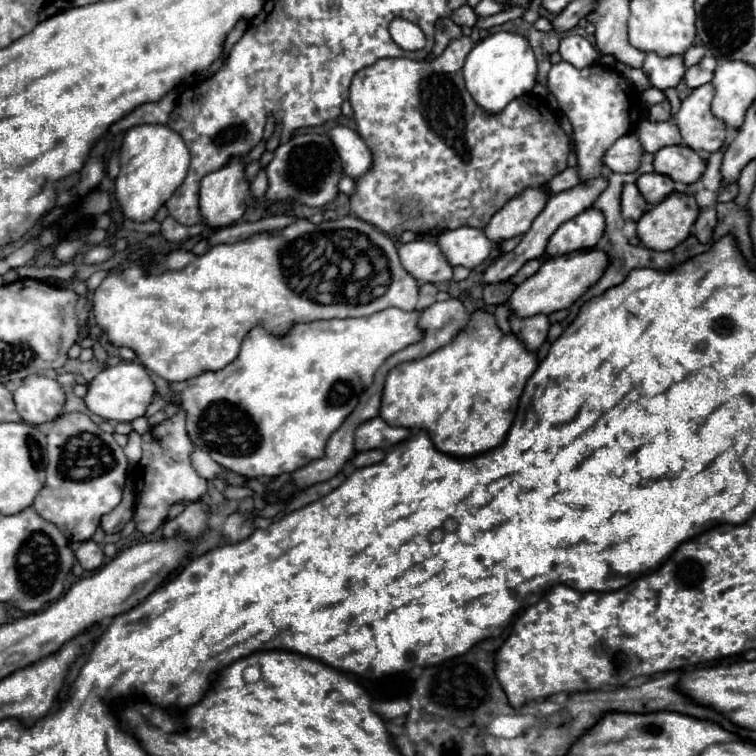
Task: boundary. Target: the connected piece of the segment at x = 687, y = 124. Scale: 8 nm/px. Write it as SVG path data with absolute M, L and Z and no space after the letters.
M712 84L694 88L692 94L682 100L678 114L674 116L674 122L682 134L682 144L702 154L718 152L728 134L728 126L710 112L712 96Z

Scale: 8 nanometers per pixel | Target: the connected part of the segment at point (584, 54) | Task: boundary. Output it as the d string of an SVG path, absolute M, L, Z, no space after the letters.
M566 36L560 42L560 50L558 52L560 52L562 60L570 62L576 68L588 68L588 66L596 64L598 58L600 58L598 50L582 36Z

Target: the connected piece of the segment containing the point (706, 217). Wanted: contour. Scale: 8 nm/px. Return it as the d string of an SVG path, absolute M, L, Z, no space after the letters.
M702 210L694 228L692 228L692 234L698 238L700 244L708 244L712 240L712 234L714 234L714 228L716 228L716 210Z

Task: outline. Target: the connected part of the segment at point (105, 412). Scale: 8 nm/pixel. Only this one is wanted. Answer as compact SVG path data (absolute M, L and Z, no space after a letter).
M118 362L116 366L108 366L102 372L98 372L92 382L88 384L88 394L84 398L90 412L98 414L104 420L116 420L116 422L132 422L146 414L146 408L154 396L156 388L150 380L144 366L136 362Z

